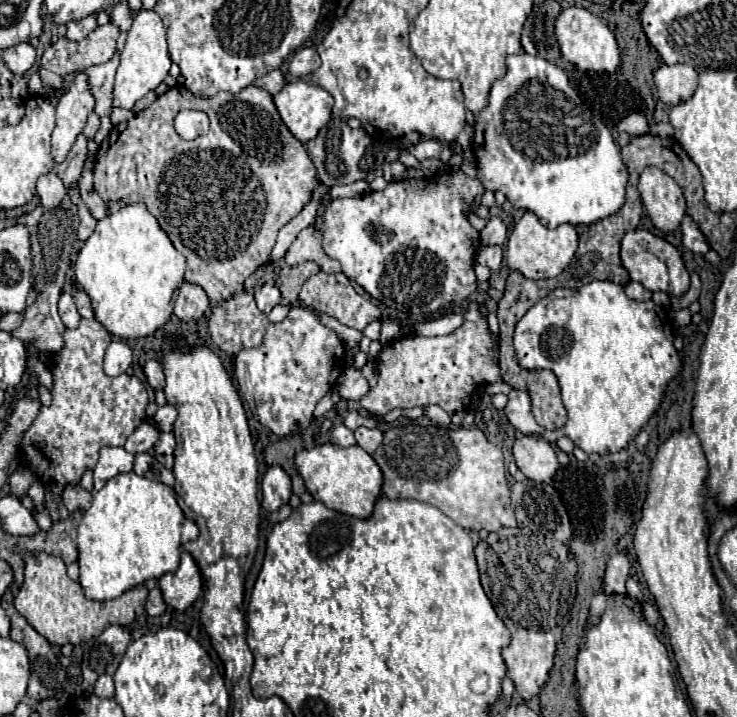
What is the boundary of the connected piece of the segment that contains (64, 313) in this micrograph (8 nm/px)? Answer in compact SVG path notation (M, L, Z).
M62 293L62 295L60 295L60 301L58 301L58 311L60 311L62 323L64 323L68 329L78 327L80 315L78 315L78 311L76 311L76 305L74 305L72 295L68 295L68 293Z

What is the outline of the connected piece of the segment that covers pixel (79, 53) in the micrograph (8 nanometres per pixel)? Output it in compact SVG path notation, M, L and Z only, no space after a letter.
M110 21L108 25L96 27L86 39L72 43L68 49L70 65L100 65L110 61L116 53L118 33L120 29Z

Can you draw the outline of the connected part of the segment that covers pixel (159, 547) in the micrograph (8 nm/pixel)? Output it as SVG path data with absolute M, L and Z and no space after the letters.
M134 471L112 477L94 493L92 505L78 525L80 585L86 599L116 599L146 579L174 573L180 563L180 547L196 537L198 527L178 507L174 489L138 477Z

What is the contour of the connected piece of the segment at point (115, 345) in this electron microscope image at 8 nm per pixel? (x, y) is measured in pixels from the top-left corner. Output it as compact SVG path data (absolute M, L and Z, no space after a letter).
M114 339L108 345L106 355L104 355L104 371L106 371L106 375L116 377L120 373L126 373L126 369L130 367L130 363L132 363L132 351L130 351L130 347L124 341Z

